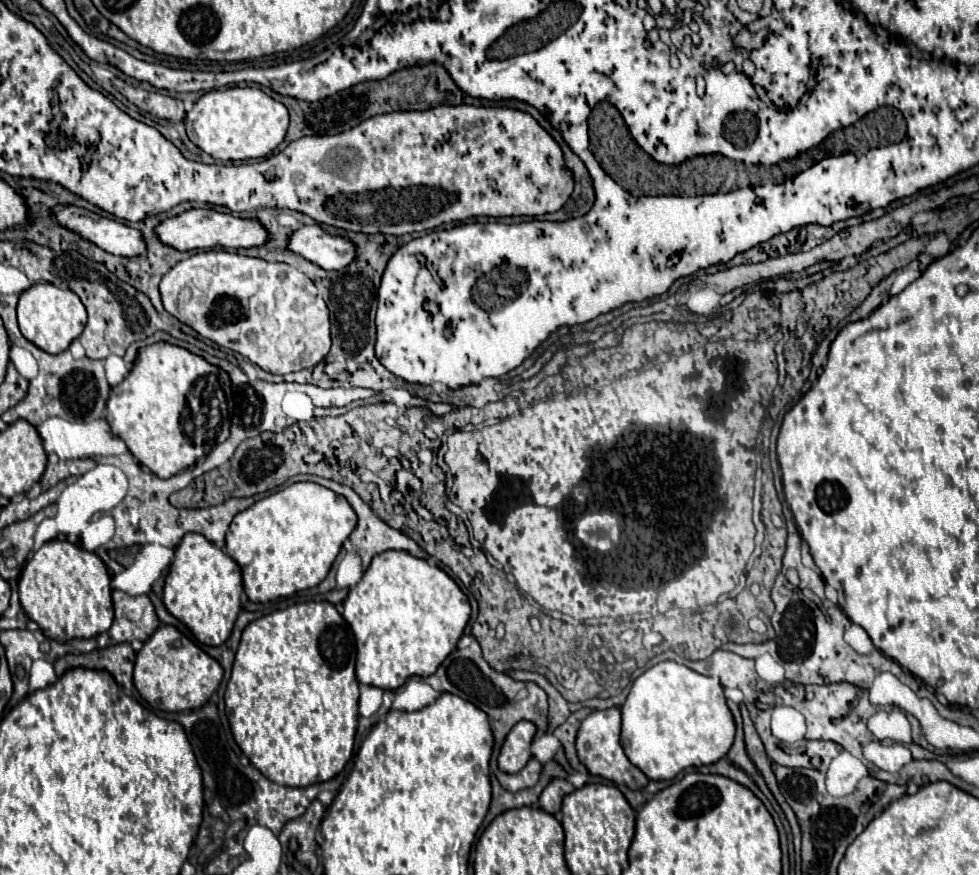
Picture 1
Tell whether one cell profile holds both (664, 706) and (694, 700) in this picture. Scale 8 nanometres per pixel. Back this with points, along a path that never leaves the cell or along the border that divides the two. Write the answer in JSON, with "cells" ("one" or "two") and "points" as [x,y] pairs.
{"cells":"one","points":[[679,705]]}

